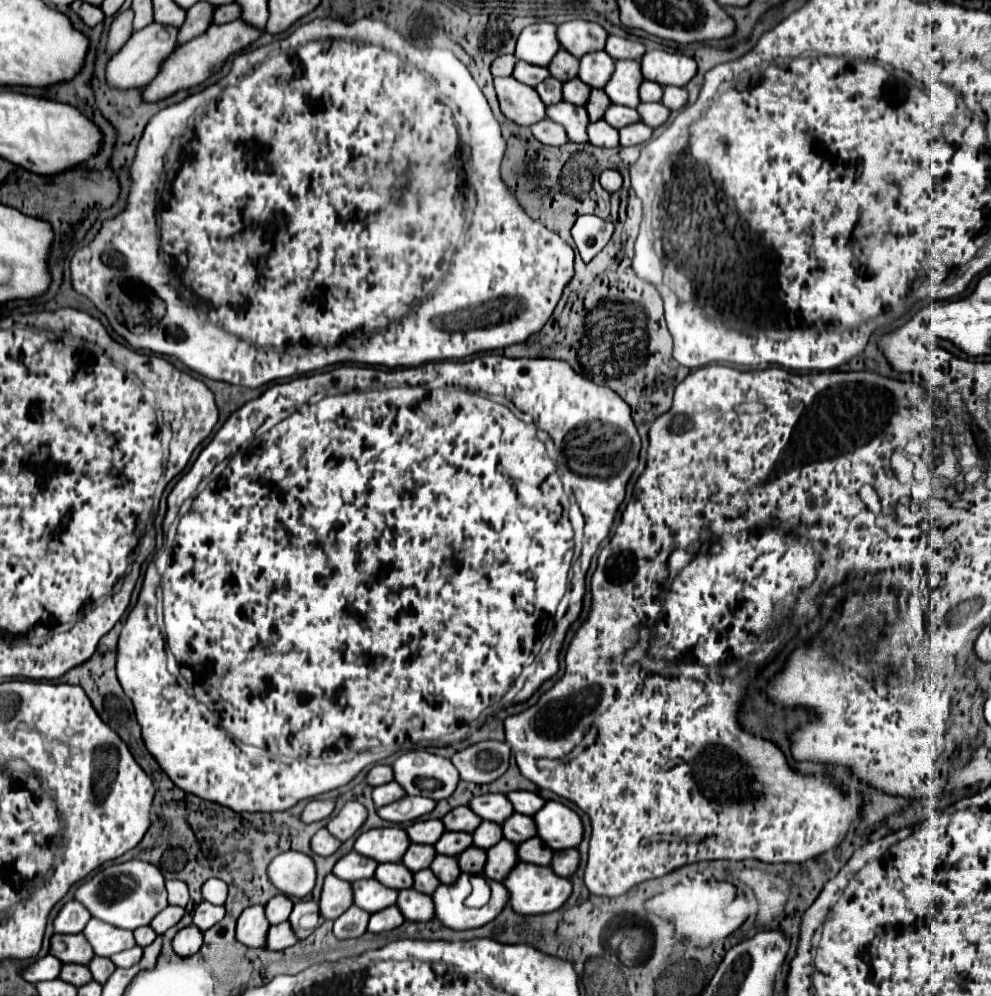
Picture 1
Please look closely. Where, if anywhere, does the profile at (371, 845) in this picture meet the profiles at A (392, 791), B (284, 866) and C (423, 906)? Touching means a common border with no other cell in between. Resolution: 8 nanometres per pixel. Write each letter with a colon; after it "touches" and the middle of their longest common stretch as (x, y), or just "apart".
A: apart
B: apart
C: apart

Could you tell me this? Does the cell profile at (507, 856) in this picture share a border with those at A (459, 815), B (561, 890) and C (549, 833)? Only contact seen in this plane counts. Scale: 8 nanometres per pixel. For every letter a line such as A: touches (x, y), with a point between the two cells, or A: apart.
A: apart
B: touches (510, 872)
C: apart

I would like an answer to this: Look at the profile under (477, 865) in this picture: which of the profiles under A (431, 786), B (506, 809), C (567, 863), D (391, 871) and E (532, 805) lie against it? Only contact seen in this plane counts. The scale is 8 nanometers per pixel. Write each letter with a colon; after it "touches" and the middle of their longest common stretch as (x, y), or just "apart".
A: apart
B: apart
C: apart
D: apart
E: apart

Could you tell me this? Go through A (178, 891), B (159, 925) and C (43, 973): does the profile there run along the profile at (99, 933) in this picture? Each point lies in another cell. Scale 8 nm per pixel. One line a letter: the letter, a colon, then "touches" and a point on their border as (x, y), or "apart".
A: apart
B: apart
C: apart

